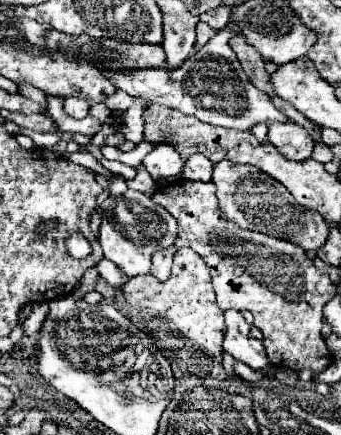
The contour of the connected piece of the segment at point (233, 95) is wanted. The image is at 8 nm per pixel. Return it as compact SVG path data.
M221 29L217 35L213 35L207 45L199 51L195 51L179 69L169 71L165 67L153 67L153 69L107 69L109 81L131 95L135 99L135 105L129 107L123 113L123 129L121 133L125 135L127 141L133 141L139 145L143 141L144 123L142 119L143 109L149 103L163 103L167 107L173 107L177 111L183 111L187 115L197 117L203 123L209 125L219 125L227 129L237 129L237 131L251 131L253 125L257 123L275 123L283 121L287 123L289 119L277 113L275 105L271 105L269 97L263 97L255 85L247 79L245 71L239 67L237 55L229 47L229 37L225 29Z

